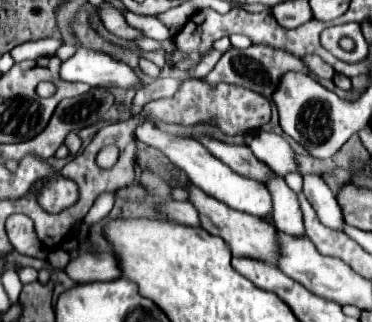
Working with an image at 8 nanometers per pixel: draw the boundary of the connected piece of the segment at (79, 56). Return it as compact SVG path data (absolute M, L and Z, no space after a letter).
M78 48L72 58L60 64L60 78L106 88L134 88L138 76L122 62L88 48Z

